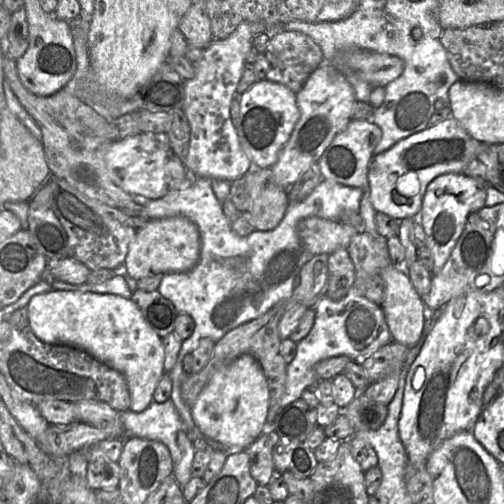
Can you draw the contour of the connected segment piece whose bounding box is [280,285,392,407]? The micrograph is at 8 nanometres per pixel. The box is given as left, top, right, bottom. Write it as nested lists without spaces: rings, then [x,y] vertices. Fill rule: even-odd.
[[[354,287],[341,300],[334,301],[326,295],[314,307],[316,316],[309,334],[297,343],[297,353],[287,366],[285,391],[280,407],[300,399],[304,390],[318,382],[315,365],[320,361],[336,356],[347,356],[362,363],[380,347],[392,340],[381,305],[375,304],[360,294]]]

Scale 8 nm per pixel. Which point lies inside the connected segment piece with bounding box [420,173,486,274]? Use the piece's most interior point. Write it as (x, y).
(450, 198)

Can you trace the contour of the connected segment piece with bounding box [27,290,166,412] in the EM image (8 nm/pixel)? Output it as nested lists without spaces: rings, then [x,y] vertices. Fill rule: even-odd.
[[[52,290],[33,296],[27,308],[31,329],[40,340],[79,348],[120,372],[128,385],[131,411],[142,412],[152,403],[155,389],[166,373],[164,346],[132,299],[114,294]]]

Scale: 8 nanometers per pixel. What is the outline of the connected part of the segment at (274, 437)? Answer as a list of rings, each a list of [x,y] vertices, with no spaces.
[[[275,431],[262,433],[245,450],[250,459],[250,474],[258,485],[267,486],[275,474],[273,464],[273,448],[280,441],[280,437]]]

